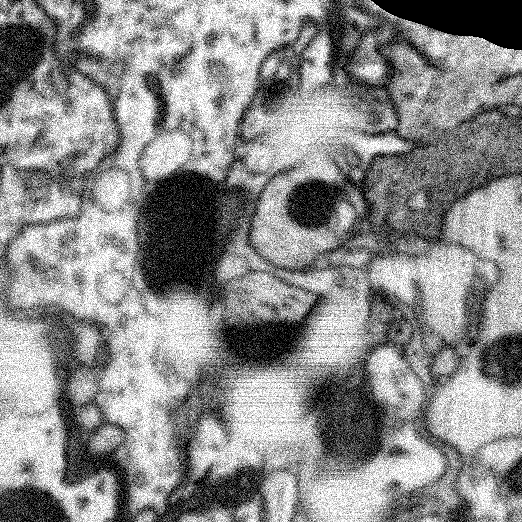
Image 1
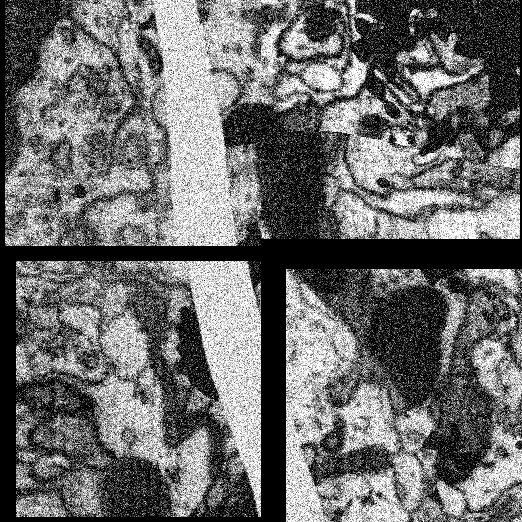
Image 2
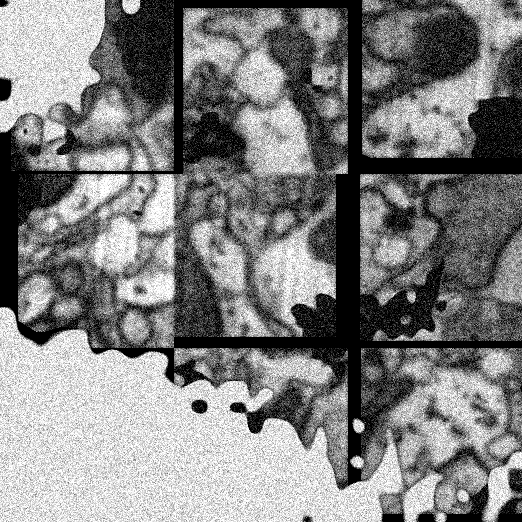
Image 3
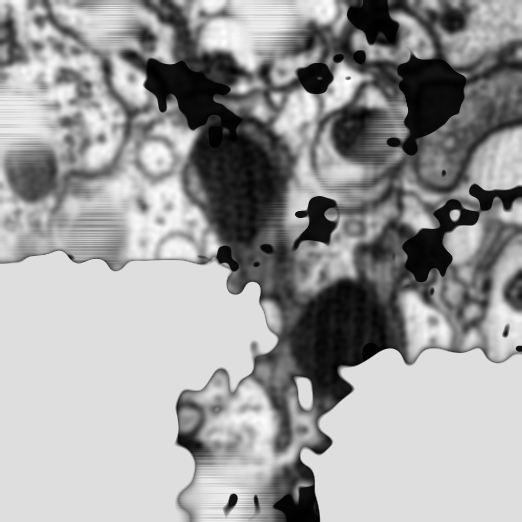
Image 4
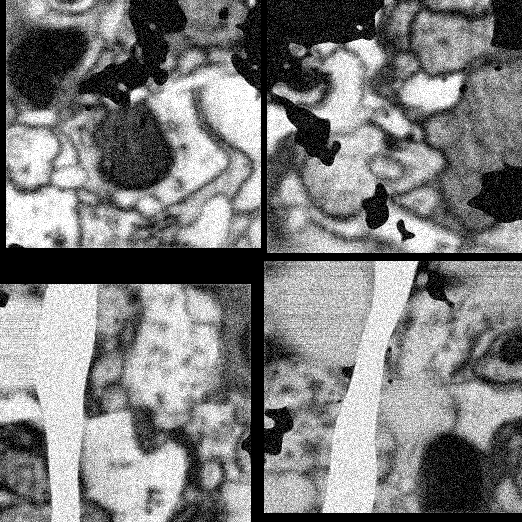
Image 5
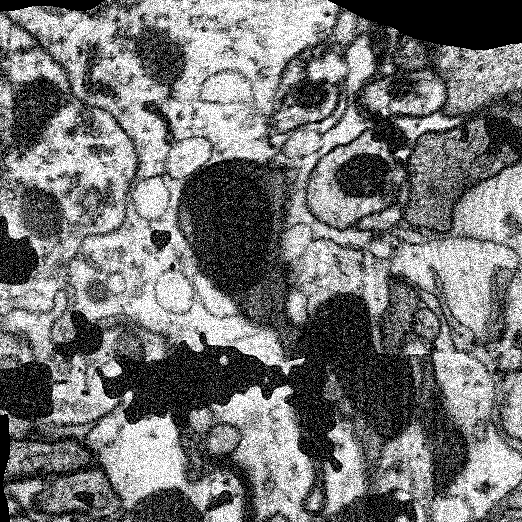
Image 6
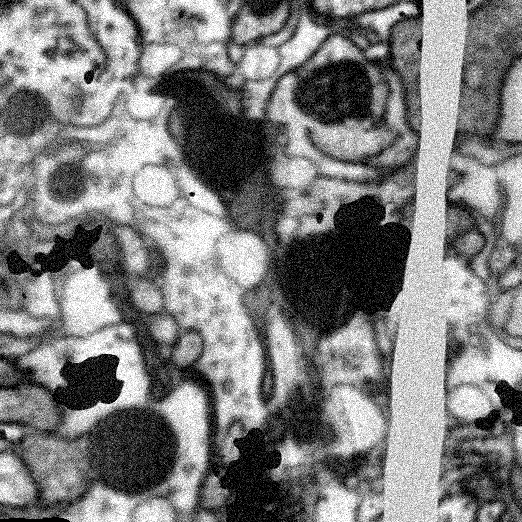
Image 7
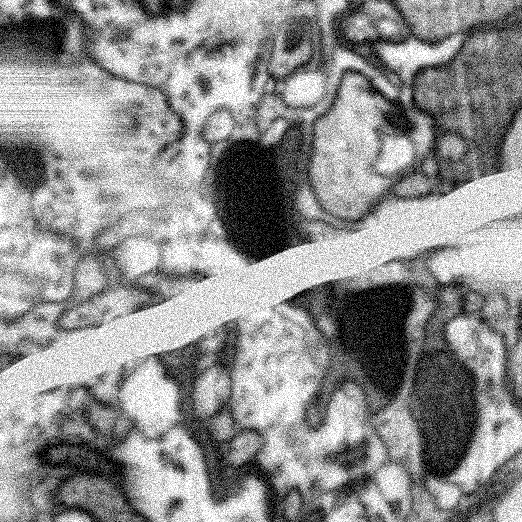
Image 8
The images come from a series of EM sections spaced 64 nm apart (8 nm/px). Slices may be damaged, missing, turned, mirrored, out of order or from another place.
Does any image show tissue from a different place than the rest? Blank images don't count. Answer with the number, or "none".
none

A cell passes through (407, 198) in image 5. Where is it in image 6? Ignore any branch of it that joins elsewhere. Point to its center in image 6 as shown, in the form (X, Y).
(384, 221)

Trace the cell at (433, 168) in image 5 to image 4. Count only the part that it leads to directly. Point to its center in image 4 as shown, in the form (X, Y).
(358, 147)

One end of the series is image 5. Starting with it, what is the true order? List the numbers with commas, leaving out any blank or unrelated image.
5, 3, 8, 2, 1, 6, 7, 4

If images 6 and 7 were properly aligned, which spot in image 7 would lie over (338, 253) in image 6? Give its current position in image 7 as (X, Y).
(354, 191)

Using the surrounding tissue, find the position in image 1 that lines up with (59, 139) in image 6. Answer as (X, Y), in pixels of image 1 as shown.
(23, 99)

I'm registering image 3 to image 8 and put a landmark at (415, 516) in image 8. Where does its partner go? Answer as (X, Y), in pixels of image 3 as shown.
(520, 407)

